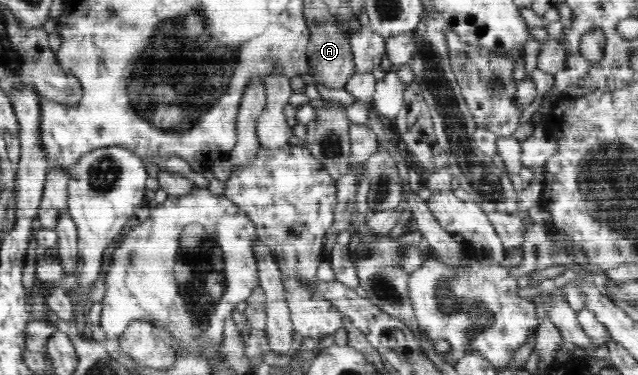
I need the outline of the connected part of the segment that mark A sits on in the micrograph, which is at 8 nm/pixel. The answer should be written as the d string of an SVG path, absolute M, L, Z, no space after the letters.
M334 19L325 24L313 24L308 42L309 72L314 75L314 82L325 88L344 88L354 74L354 60L349 35L343 31Z

